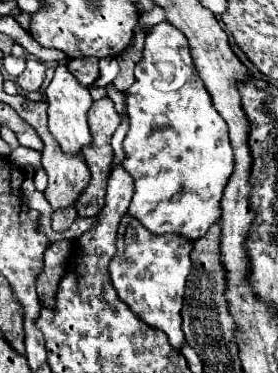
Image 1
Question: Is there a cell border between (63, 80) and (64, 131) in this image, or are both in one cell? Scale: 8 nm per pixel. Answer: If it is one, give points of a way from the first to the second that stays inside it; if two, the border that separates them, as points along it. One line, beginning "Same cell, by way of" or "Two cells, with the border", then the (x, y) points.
Same cell, by way of (70, 107)

